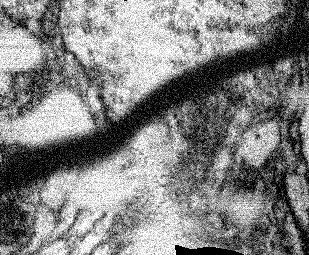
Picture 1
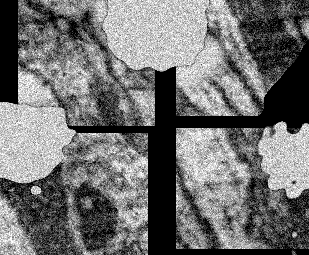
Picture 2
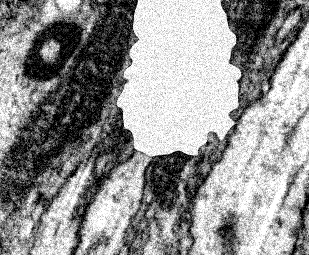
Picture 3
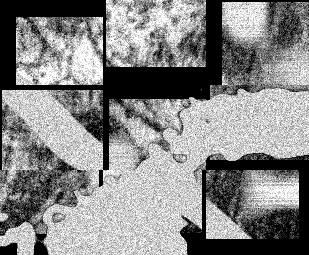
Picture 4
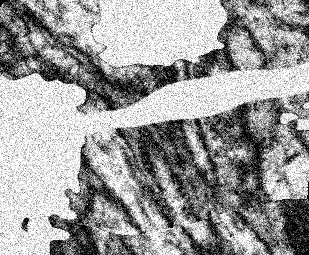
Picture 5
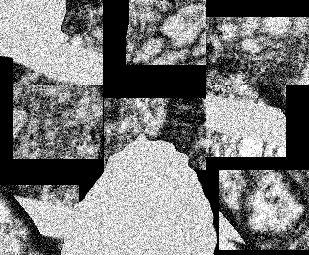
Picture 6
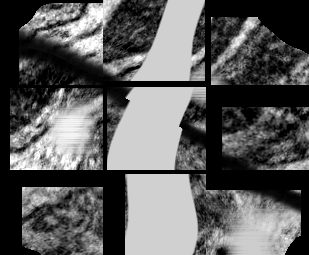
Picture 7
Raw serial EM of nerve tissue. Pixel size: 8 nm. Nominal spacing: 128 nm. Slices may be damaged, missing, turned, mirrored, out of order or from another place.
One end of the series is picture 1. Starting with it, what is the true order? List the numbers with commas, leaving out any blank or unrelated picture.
1, 4, 6, 7, 3, 2, 5

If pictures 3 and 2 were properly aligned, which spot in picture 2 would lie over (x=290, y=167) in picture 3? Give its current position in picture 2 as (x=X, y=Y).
(x=187, y=188)

